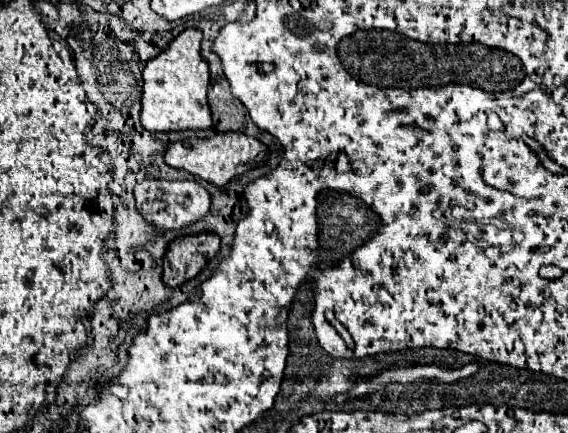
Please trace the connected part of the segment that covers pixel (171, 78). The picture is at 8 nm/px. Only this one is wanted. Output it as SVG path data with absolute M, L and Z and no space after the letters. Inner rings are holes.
M186 29L180 33L168 47L146 63L144 77L144 95L142 95L142 125L148 131L170 133L186 129L210 129L212 113L208 105L208 83L210 69L208 61L200 53L202 33L198 29Z

